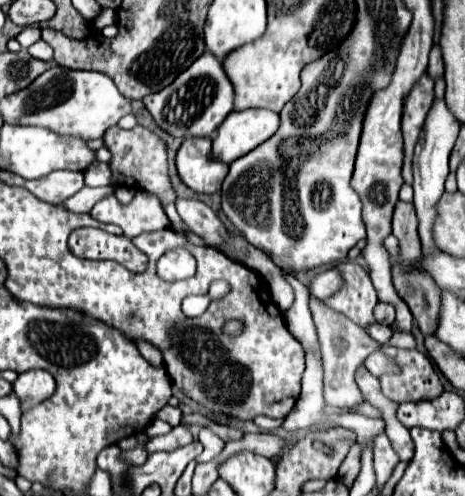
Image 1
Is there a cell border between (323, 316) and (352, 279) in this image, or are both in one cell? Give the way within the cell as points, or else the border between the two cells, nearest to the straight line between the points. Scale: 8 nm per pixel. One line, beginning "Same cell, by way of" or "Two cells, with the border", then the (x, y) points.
Two cells, with the border (323, 300), (327, 307), (342, 313), (347, 319), (350, 319), (353, 323), (359, 325), (361, 329), (368, 332)

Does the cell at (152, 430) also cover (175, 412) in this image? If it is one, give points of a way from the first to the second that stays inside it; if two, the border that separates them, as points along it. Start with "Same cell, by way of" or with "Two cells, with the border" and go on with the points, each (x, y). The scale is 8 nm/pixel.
Two cells, with the border (154, 418), (159, 418), (163, 421), (167, 421), (167, 423), (170, 423), (172, 425), (172, 427)

